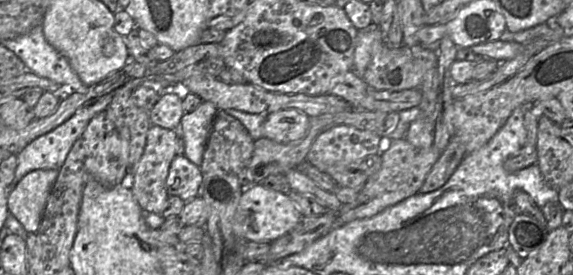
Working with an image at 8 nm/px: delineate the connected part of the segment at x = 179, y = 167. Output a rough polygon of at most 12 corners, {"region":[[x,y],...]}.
{"region":[[176,155],[166,178],[169,196],[187,202],[201,190],[202,172]]}

